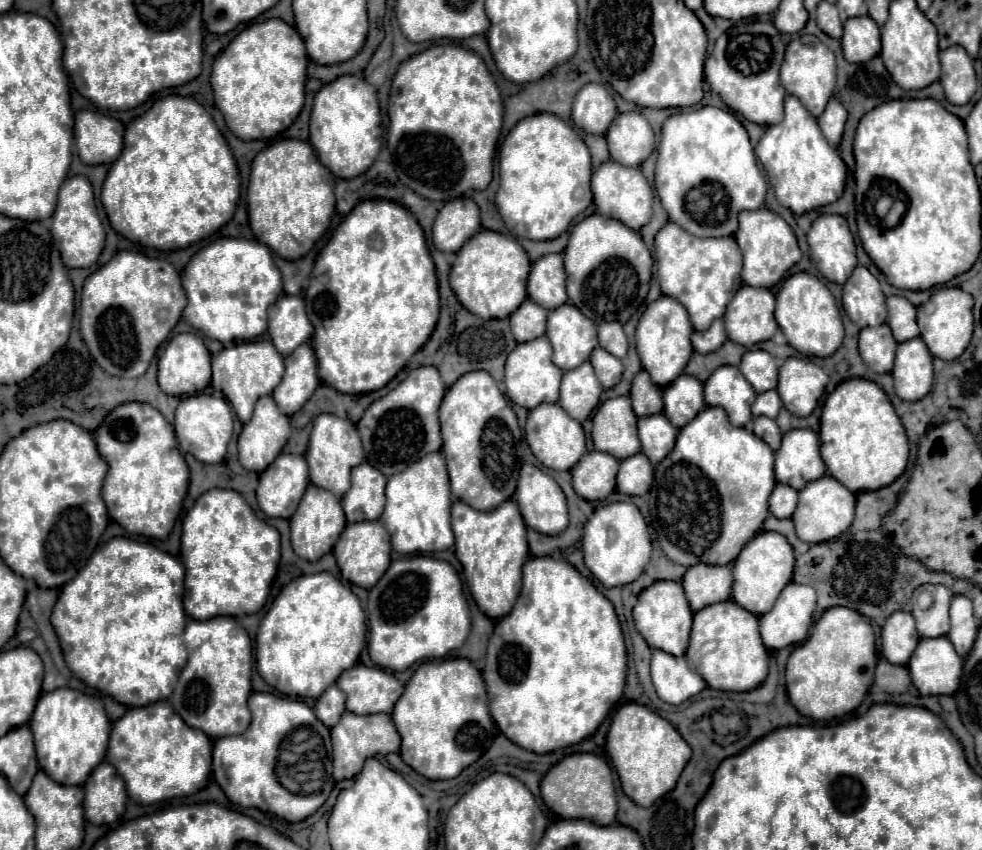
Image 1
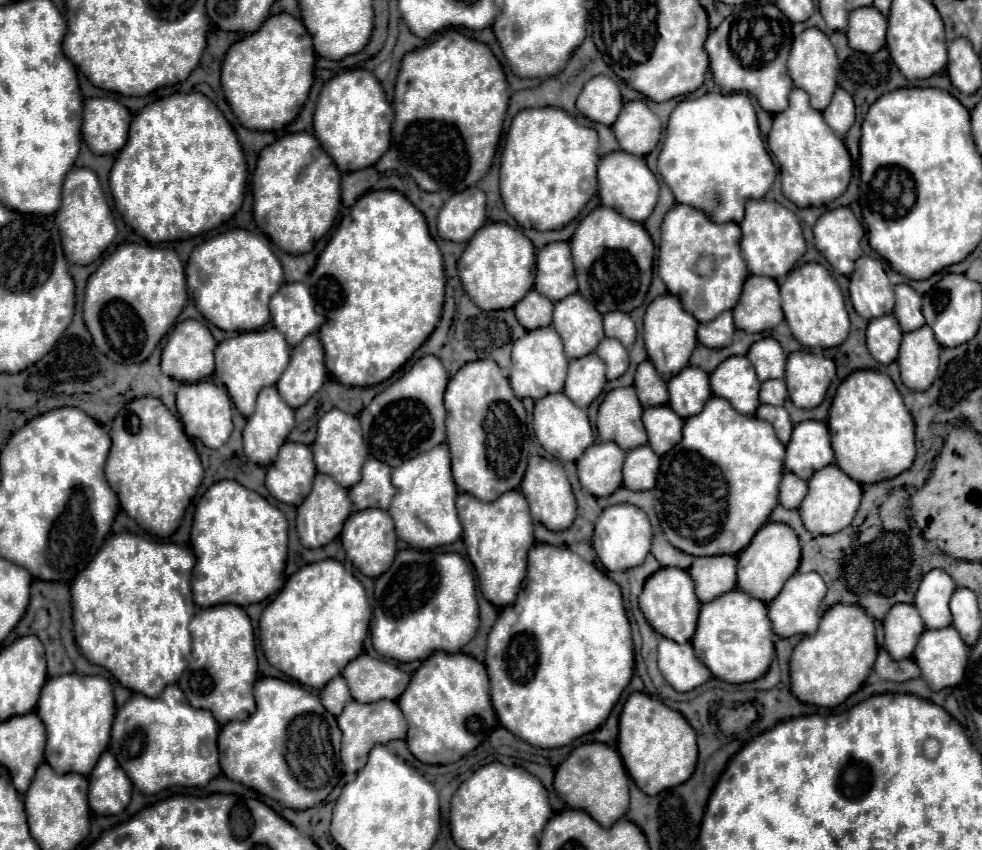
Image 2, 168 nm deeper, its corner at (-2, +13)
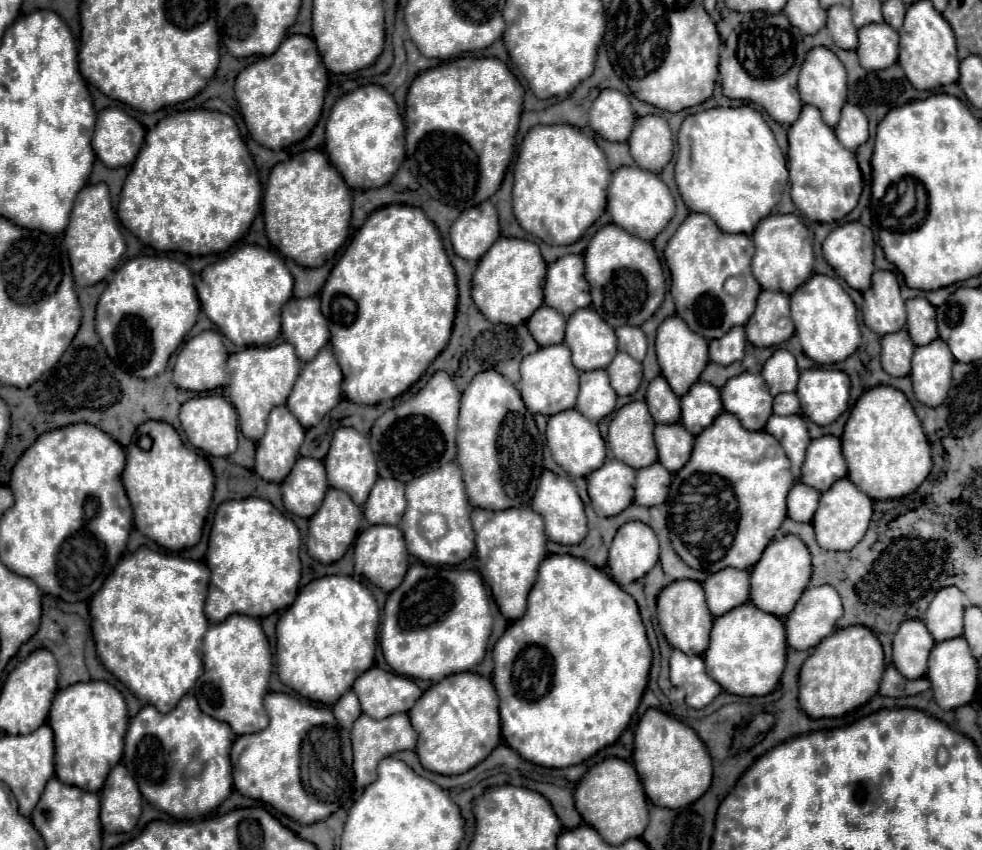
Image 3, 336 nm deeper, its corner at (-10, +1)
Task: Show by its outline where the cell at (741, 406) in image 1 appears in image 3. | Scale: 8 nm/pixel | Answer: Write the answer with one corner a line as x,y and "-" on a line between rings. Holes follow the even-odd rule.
743,372
721,388
723,408
735,414
747,430
763,430
771,416
773,396
761,374

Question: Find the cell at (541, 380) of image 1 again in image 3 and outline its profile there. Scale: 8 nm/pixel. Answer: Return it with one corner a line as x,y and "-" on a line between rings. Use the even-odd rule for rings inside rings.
565,344
543,346
539,352
523,358
521,364
521,398
527,404
527,410
533,414
553,416
575,406
579,394
579,370
571,364
571,350

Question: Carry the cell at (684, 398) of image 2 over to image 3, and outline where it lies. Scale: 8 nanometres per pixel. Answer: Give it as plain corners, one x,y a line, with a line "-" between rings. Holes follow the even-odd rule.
695,382
691,386
691,392
681,398
681,422
693,436
707,428
721,412
723,404
719,388
715,388
713,384

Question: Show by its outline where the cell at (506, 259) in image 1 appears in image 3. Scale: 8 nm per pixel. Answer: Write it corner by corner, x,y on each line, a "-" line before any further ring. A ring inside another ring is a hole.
499,238
479,260
473,274
473,300
475,306
493,324
521,324
543,306
543,284
545,284
547,264
541,258
539,246
521,238

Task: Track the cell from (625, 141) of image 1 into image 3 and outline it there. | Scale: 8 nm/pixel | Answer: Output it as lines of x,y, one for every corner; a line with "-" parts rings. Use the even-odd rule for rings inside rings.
655,114
637,118
627,144
635,164
655,174
661,172
673,156
671,130
667,122

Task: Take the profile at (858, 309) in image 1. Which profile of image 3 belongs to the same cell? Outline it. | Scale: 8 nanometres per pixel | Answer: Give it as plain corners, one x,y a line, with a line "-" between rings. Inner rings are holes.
875,270
873,272
873,280
871,280
871,288
867,292
863,292
863,322
867,328
871,328
873,332
877,332
879,336
891,334
891,332
899,332
905,326
905,300
899,294
899,284
893,272
883,272
883,270

